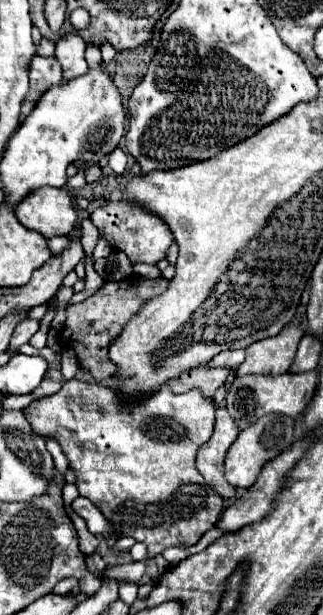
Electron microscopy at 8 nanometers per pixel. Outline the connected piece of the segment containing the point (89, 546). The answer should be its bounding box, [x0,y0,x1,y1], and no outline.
[69,512,97,555]

